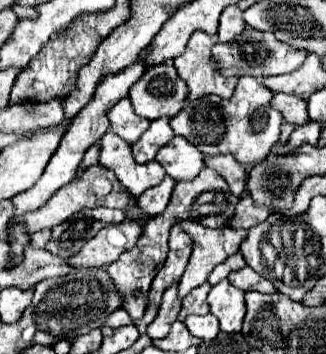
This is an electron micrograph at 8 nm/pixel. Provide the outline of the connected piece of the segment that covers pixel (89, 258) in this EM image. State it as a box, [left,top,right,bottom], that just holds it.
[67,221,143,267]

